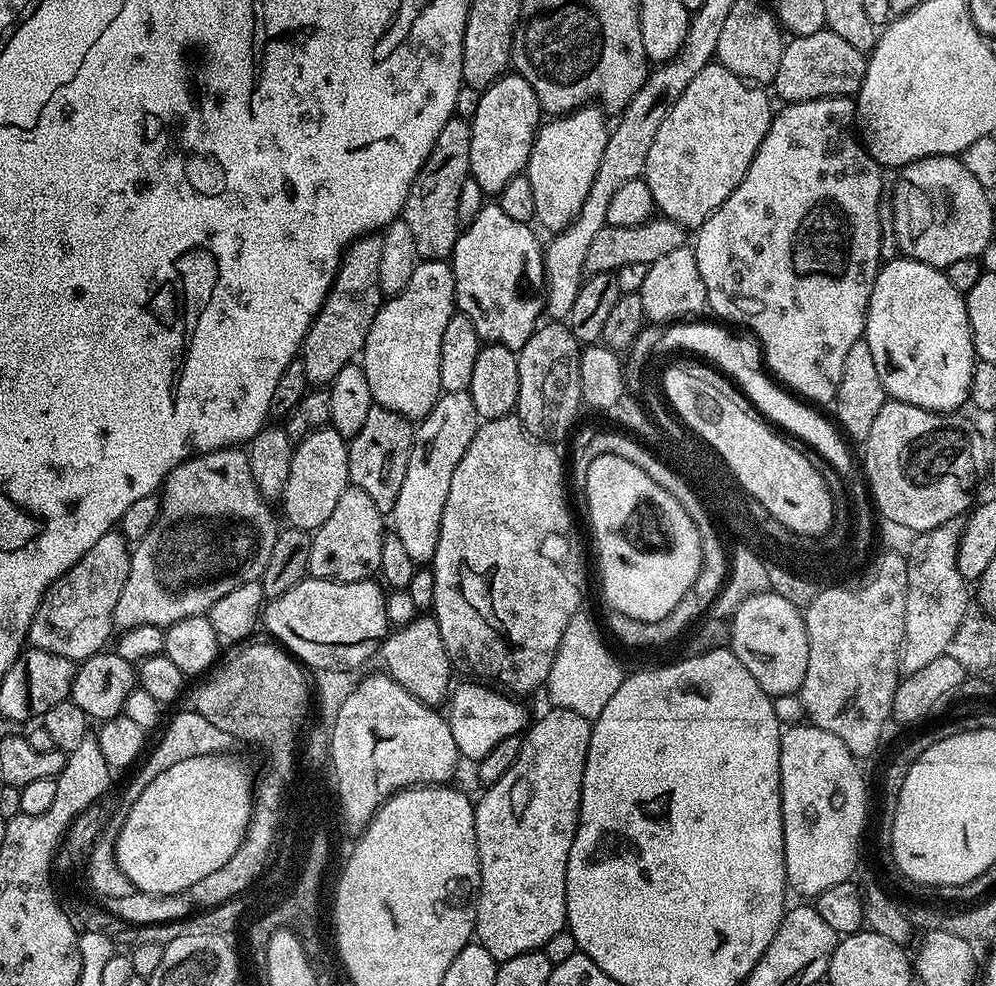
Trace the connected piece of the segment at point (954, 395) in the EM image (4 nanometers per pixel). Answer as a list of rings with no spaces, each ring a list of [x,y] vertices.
[[[911,258],[899,259],[892,260],[889,264],[888,261],[881,263],[880,272],[876,275],[876,281],[874,282],[874,290],[870,294],[870,306],[868,307],[868,317],[866,318],[866,326],[864,327],[862,338],[870,346],[870,354],[874,354],[874,367],[878,369],[878,378],[882,378],[884,391],[891,399],[901,400],[910,406],[925,408],[931,412],[955,413],[960,410],[963,404],[967,405],[969,403],[972,395],[972,375],[977,361],[970,322],[968,321],[968,311],[964,305],[965,297],[958,290],[954,290],[954,286],[950,286],[947,271]]]

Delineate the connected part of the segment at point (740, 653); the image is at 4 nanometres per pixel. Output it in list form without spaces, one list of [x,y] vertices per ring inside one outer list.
[[[767,590],[746,598],[730,617],[732,638],[730,651],[750,670],[754,682],[773,698],[799,693],[806,678],[808,635],[804,613],[786,598]]]

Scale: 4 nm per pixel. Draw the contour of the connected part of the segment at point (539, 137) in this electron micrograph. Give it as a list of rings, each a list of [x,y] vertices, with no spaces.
[[[585,106],[545,119],[536,130],[526,175],[534,190],[536,220],[542,227],[549,228],[549,233],[555,234],[570,226],[582,210],[582,202],[586,202],[590,182],[594,182],[594,174],[598,174],[602,150],[606,150],[610,135],[610,124],[604,121],[604,115],[603,107]]]

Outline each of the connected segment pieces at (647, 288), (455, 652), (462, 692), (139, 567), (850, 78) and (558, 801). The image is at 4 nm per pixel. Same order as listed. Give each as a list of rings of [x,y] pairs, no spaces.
[[[685,246],[670,250],[670,254],[662,254],[662,258],[648,265],[646,282],[642,282],[639,294],[645,317],[653,325],[671,326],[677,322],[688,322],[693,318],[703,317],[700,315],[708,308],[706,282],[702,282],[702,274],[698,274],[695,251]]]
[[[513,414],[497,420],[485,420],[477,427],[470,446],[466,446],[466,454],[462,454],[462,462],[454,470],[454,478],[450,478],[450,494],[446,497],[446,510],[442,510],[442,522],[438,534],[438,546],[432,555],[430,567],[434,574],[434,598],[431,611],[438,622],[438,630],[442,634],[442,642],[446,646],[446,654],[450,658],[453,669],[464,678],[483,678],[493,685],[505,684],[512,692],[532,692],[535,688],[543,689],[548,682],[548,675],[554,666],[556,651],[562,642],[562,636],[570,618],[581,611],[580,604],[580,560],[576,557],[576,548],[572,545],[572,516],[568,513],[568,496],[564,493],[566,484],[566,468],[560,465],[560,456],[551,443],[538,440],[524,428],[520,417]]]
[[[464,682],[460,689],[457,687],[451,693],[452,709],[446,712],[448,725],[454,734],[454,742],[465,761],[479,762],[483,756],[490,754],[490,750],[494,750],[494,746],[498,746],[498,742],[502,742],[502,738],[520,736],[522,732],[520,723],[524,720],[523,706],[507,700],[512,699],[507,695],[499,696],[498,693],[491,692],[496,690],[483,686],[488,687],[480,682]]]
[[[243,447],[219,448],[189,456],[165,478],[163,492],[154,526],[146,530],[141,540],[135,541],[128,557],[128,573],[114,610],[114,624],[120,630],[139,624],[167,626],[182,622],[182,618],[203,616],[230,591],[244,583],[259,581],[268,572],[278,525],[268,505],[271,503],[256,485]]]
[[[823,30],[805,36],[793,35],[784,45],[782,62],[778,62],[778,74],[774,89],[784,99],[785,105],[817,100],[827,96],[855,97],[859,93],[868,69],[865,53],[854,50],[846,38],[838,38],[831,30]]]
[[[555,706],[549,709],[529,732],[527,729],[523,733],[514,766],[496,784],[485,787],[484,797],[474,804],[480,863],[480,886],[474,901],[474,936],[498,962],[543,949],[554,934],[566,928],[566,866],[576,825],[580,823],[580,791],[592,721],[582,718],[582,714],[574,714],[574,710]]]

